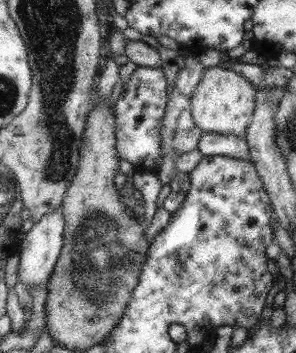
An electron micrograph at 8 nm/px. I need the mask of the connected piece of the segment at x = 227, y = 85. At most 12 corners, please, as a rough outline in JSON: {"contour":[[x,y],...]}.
{"contour":[[225,63],[205,67],[190,96],[195,126],[243,138],[255,86]]}

